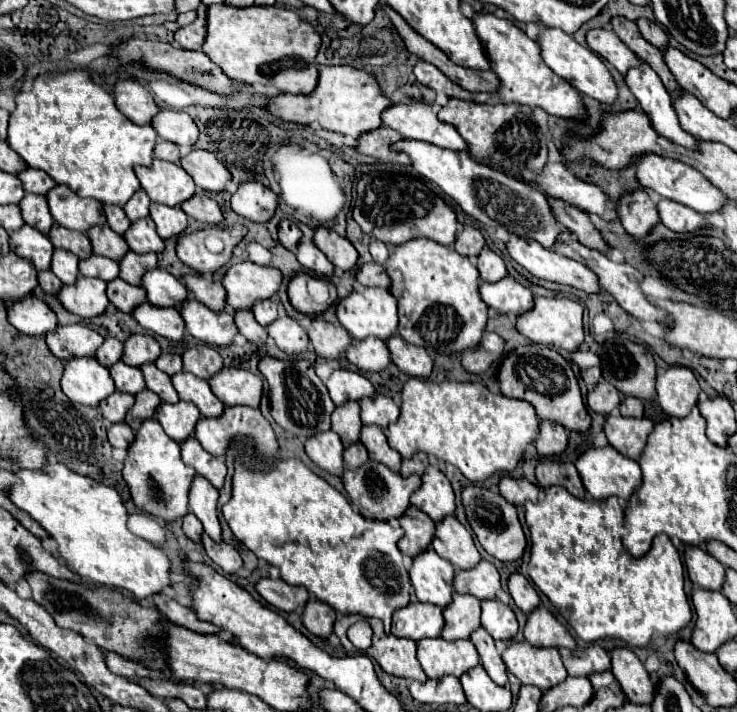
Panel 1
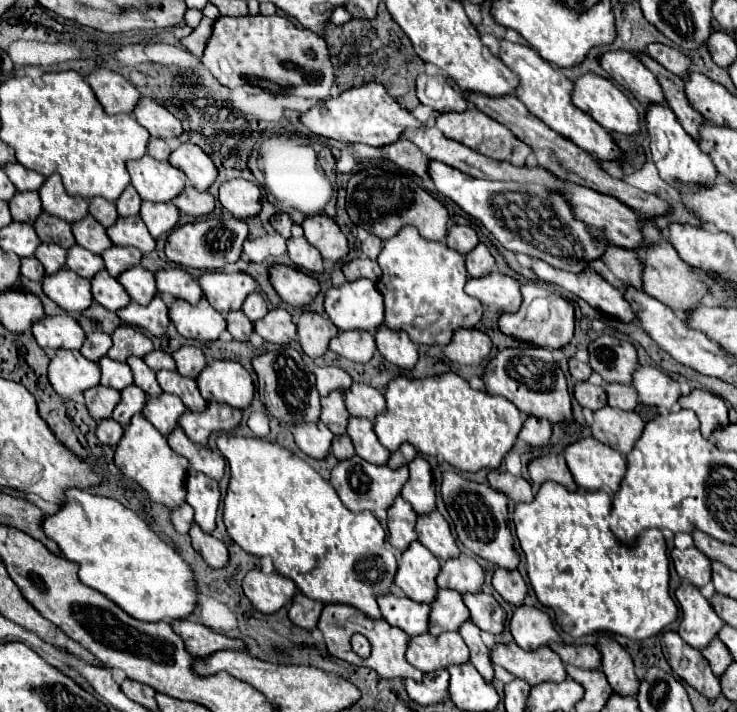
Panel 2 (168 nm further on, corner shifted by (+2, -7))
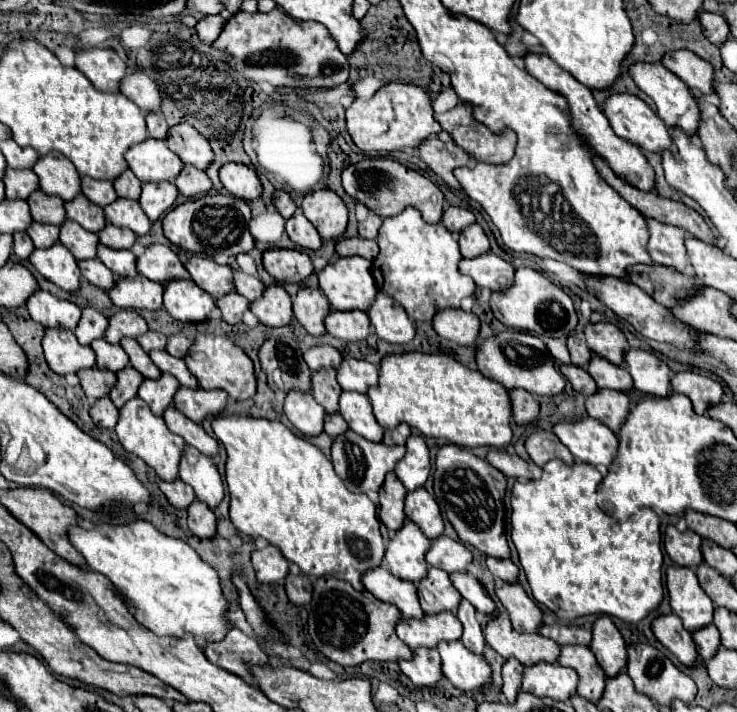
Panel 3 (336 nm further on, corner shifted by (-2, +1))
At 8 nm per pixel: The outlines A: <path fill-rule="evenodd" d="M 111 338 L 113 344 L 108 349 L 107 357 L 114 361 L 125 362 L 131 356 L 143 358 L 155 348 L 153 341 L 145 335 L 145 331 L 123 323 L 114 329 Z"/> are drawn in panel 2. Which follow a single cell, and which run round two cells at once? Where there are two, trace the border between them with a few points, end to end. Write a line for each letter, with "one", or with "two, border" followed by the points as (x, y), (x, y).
A: one

